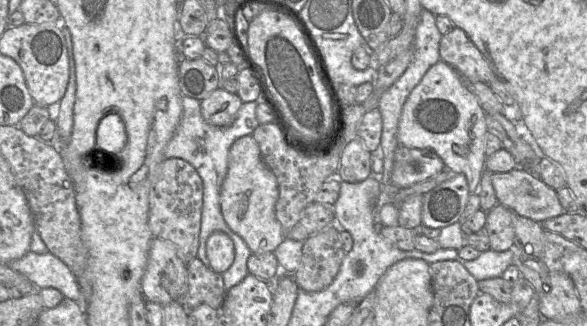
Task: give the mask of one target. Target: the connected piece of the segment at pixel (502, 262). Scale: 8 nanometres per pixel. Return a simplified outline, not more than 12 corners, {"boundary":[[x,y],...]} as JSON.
{"boundary":[[489,249],[460,260],[477,281],[501,277],[513,264],[511,249]]}

